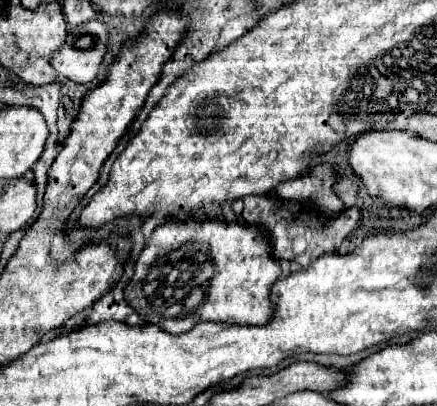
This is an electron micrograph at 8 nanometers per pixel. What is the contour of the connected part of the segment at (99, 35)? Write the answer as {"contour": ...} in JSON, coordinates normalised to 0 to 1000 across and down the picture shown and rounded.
{"contour":[[[222,44],[181,64],[158,64],[144,113],[112,138],[112,153],[140,192],[199,207],[227,177],[245,94],[240,59]]]}

